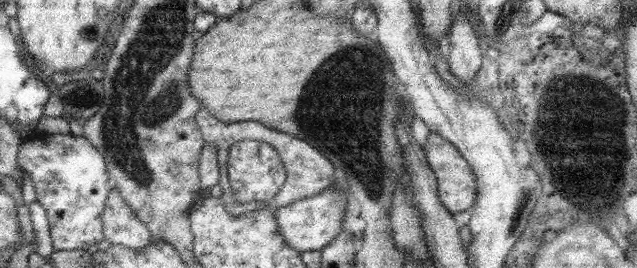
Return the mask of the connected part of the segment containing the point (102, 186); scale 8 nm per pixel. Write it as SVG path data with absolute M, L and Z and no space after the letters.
M68 133L26 139L20 144L17 162L30 175L37 201L46 210L56 250L87 249L103 240L102 211L114 186L103 154L86 137Z

